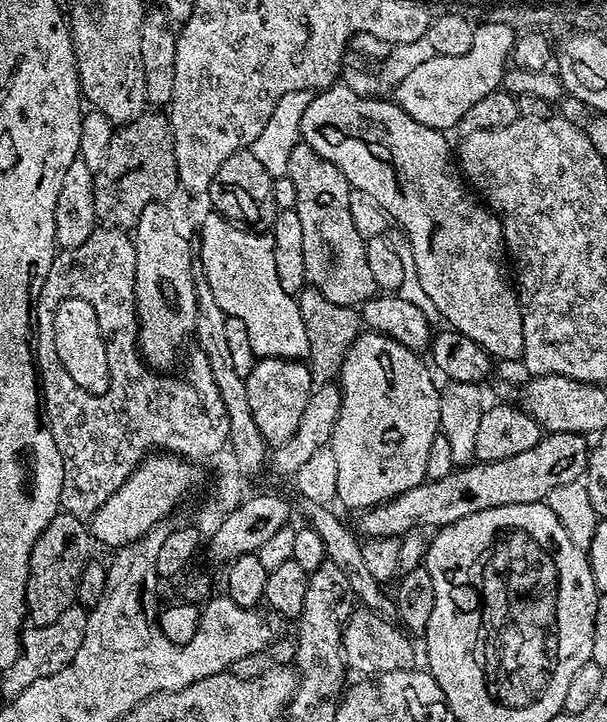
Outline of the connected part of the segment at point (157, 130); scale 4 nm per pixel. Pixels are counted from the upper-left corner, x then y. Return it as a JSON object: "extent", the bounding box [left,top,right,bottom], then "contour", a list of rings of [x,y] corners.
{"extent":[94,110,180,230],"contour":[[[148,110],[136,116],[129,124],[119,125],[110,138],[110,146],[106,150],[106,162],[94,173],[94,210],[97,221],[113,228],[125,230],[135,229],[138,214],[147,204],[164,202],[172,191],[177,191],[180,179],[178,166],[174,162],[174,142],[172,141],[172,126],[167,115],[160,110]]]}

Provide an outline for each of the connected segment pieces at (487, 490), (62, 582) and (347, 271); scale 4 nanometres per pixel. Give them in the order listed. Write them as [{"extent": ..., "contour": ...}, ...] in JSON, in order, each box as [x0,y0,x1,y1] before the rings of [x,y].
[{"extent":[354,432,590,538],"contour":[[[550,432],[541,435],[538,446],[530,446],[530,450],[526,450],[523,454],[514,454],[514,458],[502,458],[502,462],[486,462],[481,460],[479,462],[473,462],[471,464],[466,464],[457,467],[450,474],[446,474],[446,478],[438,478],[437,480],[425,479],[424,483],[414,486],[410,490],[406,490],[402,494],[398,494],[394,499],[387,500],[381,504],[374,505],[373,508],[363,509],[359,513],[360,516],[354,523],[354,528],[361,537],[371,538],[373,536],[398,536],[405,537],[410,532],[415,532],[417,530],[425,530],[424,528],[432,528],[431,530],[439,530],[445,528],[447,524],[453,524],[458,522],[458,518],[466,518],[470,514],[478,514],[478,510],[490,510],[494,506],[518,506],[519,504],[539,504],[544,502],[547,496],[552,490],[555,490],[557,486],[562,486],[563,483],[574,483],[579,481],[581,477],[585,475],[588,471],[588,454],[590,451],[590,440],[587,435],[578,432]]]},{"extent":[24,510,94,627],"contour":[[[61,510],[50,526],[42,530],[30,553],[24,595],[26,620],[31,627],[50,626],[50,622],[58,622],[63,612],[76,604],[78,578],[82,578],[82,570],[93,555],[92,548],[94,541],[89,525],[69,512]]]},{"extent":[287,142,378,308],"contour":[[[299,142],[290,151],[287,176],[294,182],[296,191],[295,210],[302,221],[302,259],[306,262],[306,278],[308,284],[317,288],[330,302],[338,302],[347,308],[362,306],[372,296],[377,295],[378,289],[374,282],[374,274],[370,274],[370,262],[366,262],[366,241],[358,234],[357,227],[350,219],[350,194],[353,187],[348,183],[346,174],[322,158],[309,144]]]}]

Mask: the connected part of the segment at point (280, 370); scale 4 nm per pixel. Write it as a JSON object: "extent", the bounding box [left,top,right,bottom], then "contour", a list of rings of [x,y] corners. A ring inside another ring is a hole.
{"extent":[244,356,314,446],"contour":[[[265,356],[257,359],[254,370],[244,377],[244,382],[250,412],[266,444],[275,446],[287,442],[302,419],[302,410],[306,410],[306,402],[314,387],[307,363]]]}

